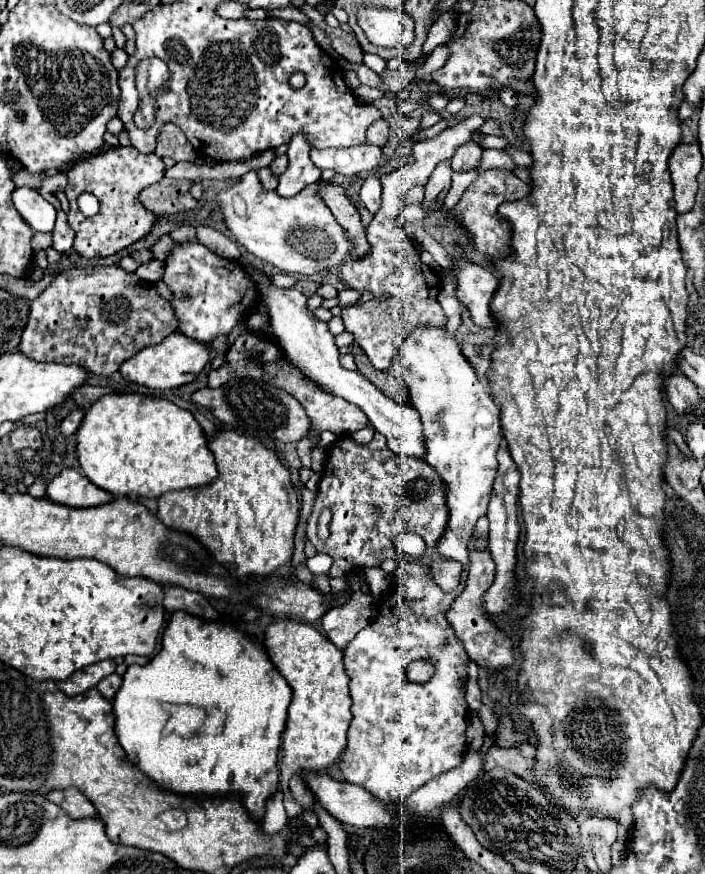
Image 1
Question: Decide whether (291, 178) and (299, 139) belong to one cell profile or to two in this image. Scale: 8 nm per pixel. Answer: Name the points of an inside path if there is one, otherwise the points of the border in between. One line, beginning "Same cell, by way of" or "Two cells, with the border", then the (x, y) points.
Same cell, by way of (294, 170), (299, 162)

